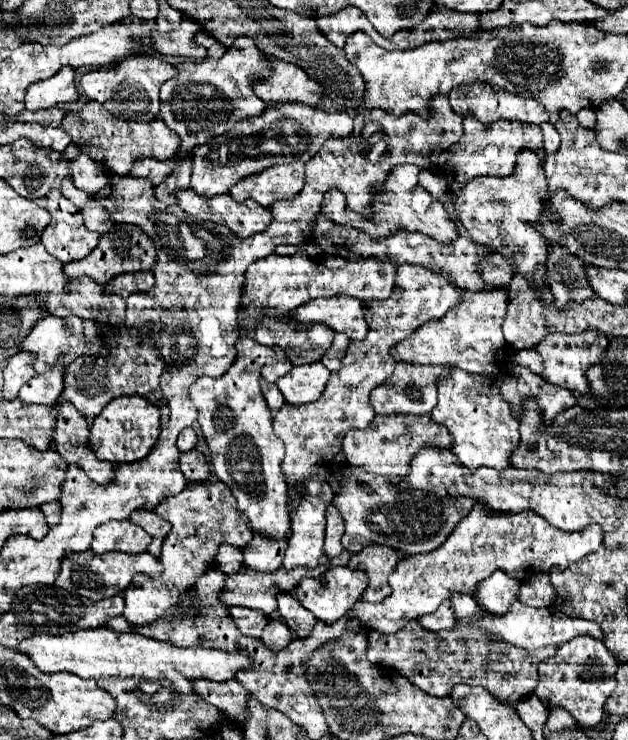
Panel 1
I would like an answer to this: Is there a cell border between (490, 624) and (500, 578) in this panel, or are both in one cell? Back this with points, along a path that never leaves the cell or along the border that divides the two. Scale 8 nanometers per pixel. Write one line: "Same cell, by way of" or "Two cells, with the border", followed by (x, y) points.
Two cells, with the border (473, 596), (476, 603), (483, 610), (497, 616), (504, 616), (508, 609), (519, 600)

